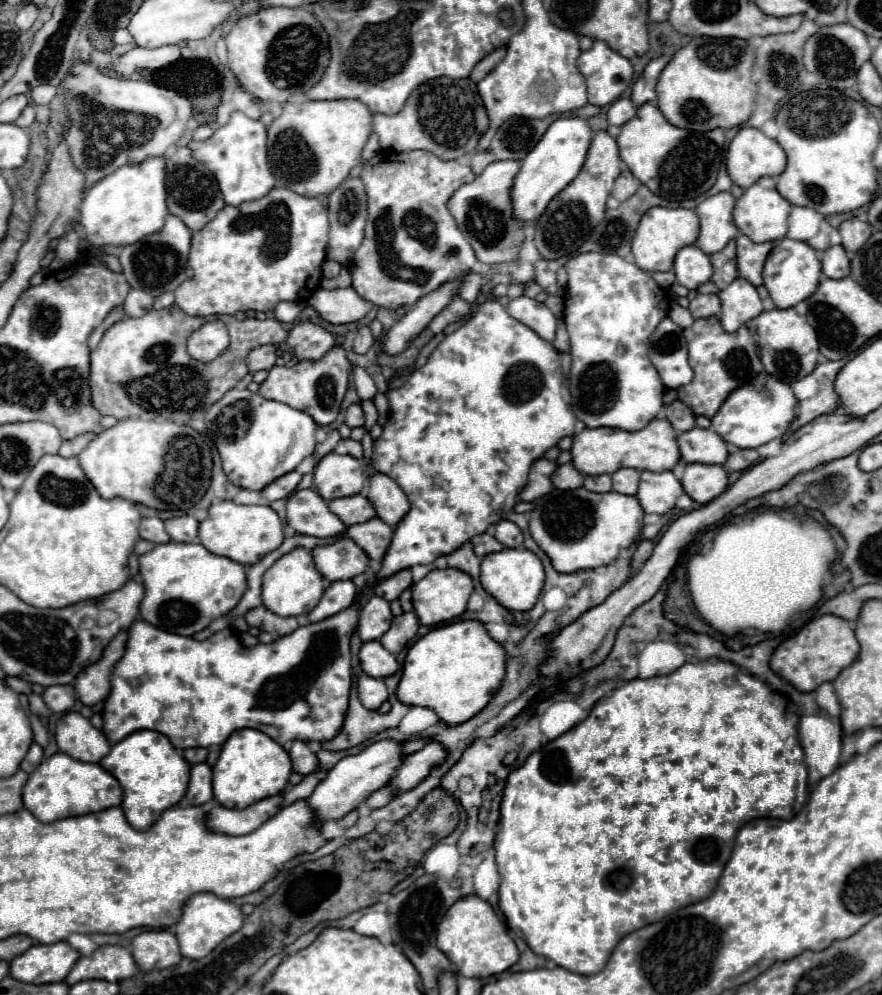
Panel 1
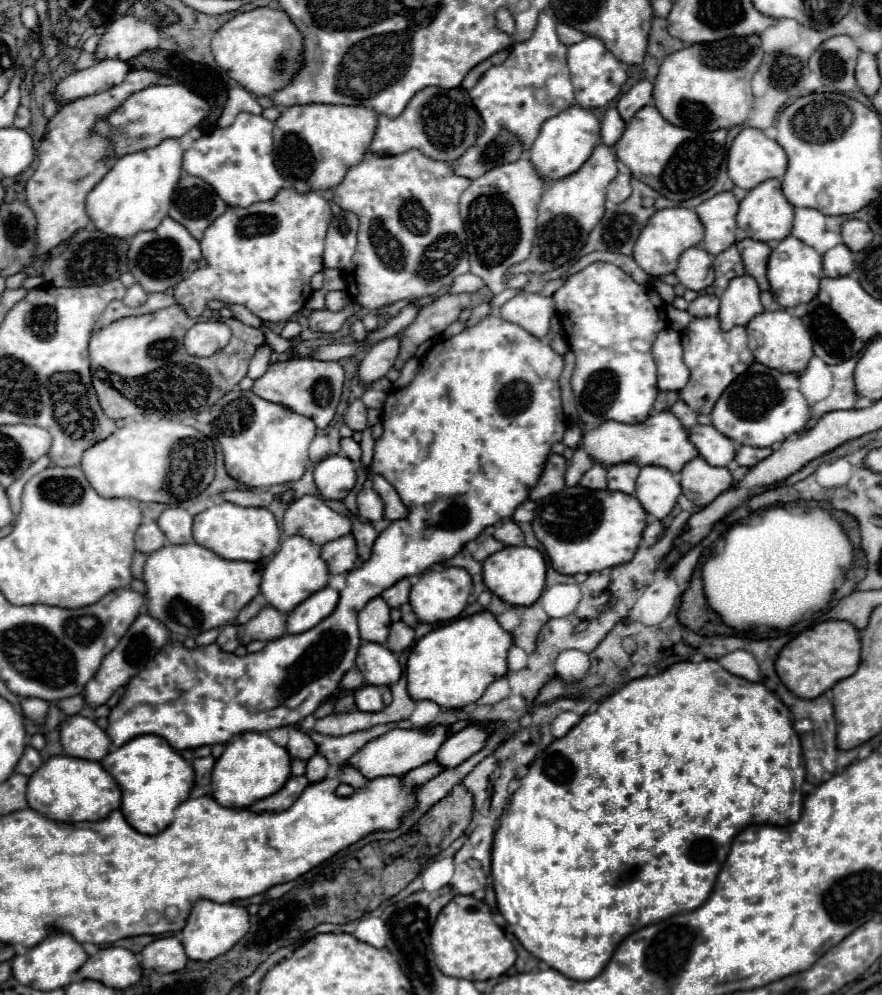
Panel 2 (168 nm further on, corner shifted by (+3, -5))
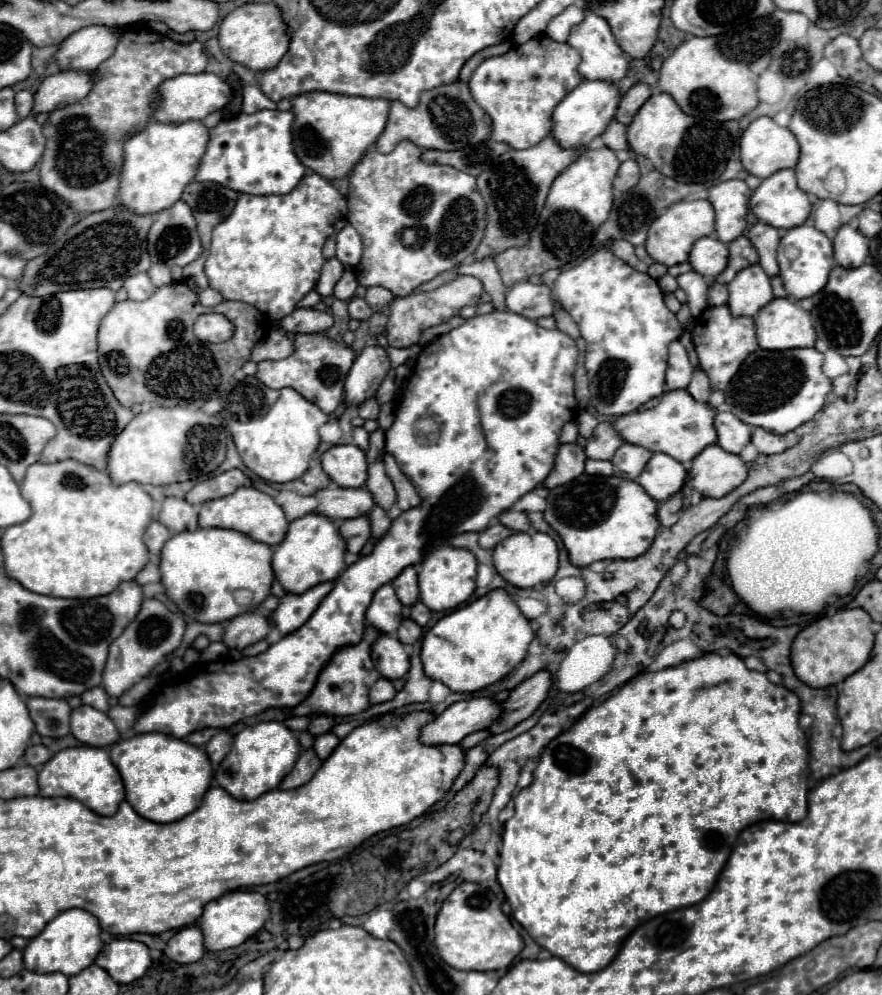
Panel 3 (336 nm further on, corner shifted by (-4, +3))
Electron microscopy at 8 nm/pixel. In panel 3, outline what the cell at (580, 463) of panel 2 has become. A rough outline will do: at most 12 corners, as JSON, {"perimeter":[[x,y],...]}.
{"perimeter":[[601,422],[587,438],[585,454],[611,460],[623,444],[611,422]]}

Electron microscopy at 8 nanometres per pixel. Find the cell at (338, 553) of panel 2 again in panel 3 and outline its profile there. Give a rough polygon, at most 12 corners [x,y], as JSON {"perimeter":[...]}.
{"perimeter":[[369,516],[343,520],[347,550],[359,554],[371,536]]}

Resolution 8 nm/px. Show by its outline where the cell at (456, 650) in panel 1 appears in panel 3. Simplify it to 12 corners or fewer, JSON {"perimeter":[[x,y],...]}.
{"perimeter":[[503,588],[443,616],[425,674],[475,692],[525,658],[535,630]]}

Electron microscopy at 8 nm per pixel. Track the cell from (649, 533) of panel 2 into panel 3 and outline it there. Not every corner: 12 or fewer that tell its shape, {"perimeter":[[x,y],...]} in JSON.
{"perimeter":[[683,492],[661,502],[661,526],[673,526],[683,508]]}

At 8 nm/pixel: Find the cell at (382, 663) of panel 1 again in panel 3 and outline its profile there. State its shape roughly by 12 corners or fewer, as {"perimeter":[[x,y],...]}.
{"perimeter":[[381,634],[371,656],[381,676],[403,678],[409,656],[395,636]]}

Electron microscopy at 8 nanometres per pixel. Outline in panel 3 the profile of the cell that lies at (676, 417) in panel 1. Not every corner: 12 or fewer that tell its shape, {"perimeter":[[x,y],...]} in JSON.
{"perimeter":[[703,368],[693,370],[687,390],[695,400],[707,402],[711,394]]}

